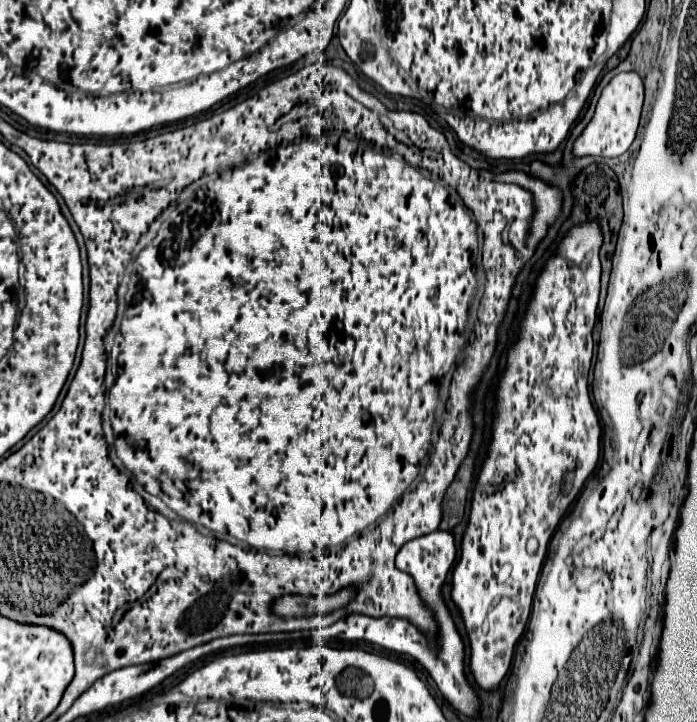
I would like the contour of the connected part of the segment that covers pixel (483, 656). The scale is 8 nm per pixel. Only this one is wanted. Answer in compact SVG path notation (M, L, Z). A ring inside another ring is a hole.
M584 223L580 227L574 227L562 239L556 257L546 263L544 273L538 277L534 297L530 299L526 319L522 321L520 339L516 341L516 345L512 345L512 349L508 353L506 371L500 379L498 403L496 403L496 415L494 415L494 439L492 439L492 445L490 445L490 455L484 463L486 471L482 471L482 479L480 479L482 483L478 483L478 487L474 491L470 523L468 523L468 529L466 529L464 541L462 541L462 555L460 555L460 561L456 563L454 575L452 575L452 599L458 605L458 609L462 613L462 619L464 619L464 625L466 625L466 635L468 635L470 649L472 649L470 669L472 669L472 675L474 675L476 683L480 685L480 689L496 689L498 683L502 681L502 677L506 675L506 671L510 667L510 661L512 661L514 645L520 639L520 635L524 633L524 627L526 627L526 621L528 621L528 615L530 615L532 597L534 597L538 573L542 569L542 561L544 561L544 555L546 555L546 549L548 549L548 541L550 541L552 533L556 531L564 515L577 498L578 491L582 489L584 481L594 471L594 467L598 463L598 457L600 457L600 433L602 433L602 429L600 429L600 421L598 421L596 409L591 401L590 393L588 393L588 371L591 368L592 345L594 345L592 343L592 329L594 329L594 323L596 323L596 309L598 309L598 295L600 295L600 259L598 259L600 245L602 245L602 233L600 233L598 223ZM568 473L570 473L570 479L572 479L570 487L568 487L568 479L566 479ZM528 537L536 537L538 543L540 543L540 547L534 555L526 553ZM504 567L510 567L510 575L502 575Z

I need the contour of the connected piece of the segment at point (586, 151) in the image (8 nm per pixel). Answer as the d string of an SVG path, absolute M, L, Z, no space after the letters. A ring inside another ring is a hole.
M630 71L630 73L614 75L610 79L610 83L602 89L602 95L598 99L592 121L586 125L582 135L574 141L574 156L620 157L622 153L626 153L636 137L642 99L644 99L644 85L642 85L642 79L638 73Z

